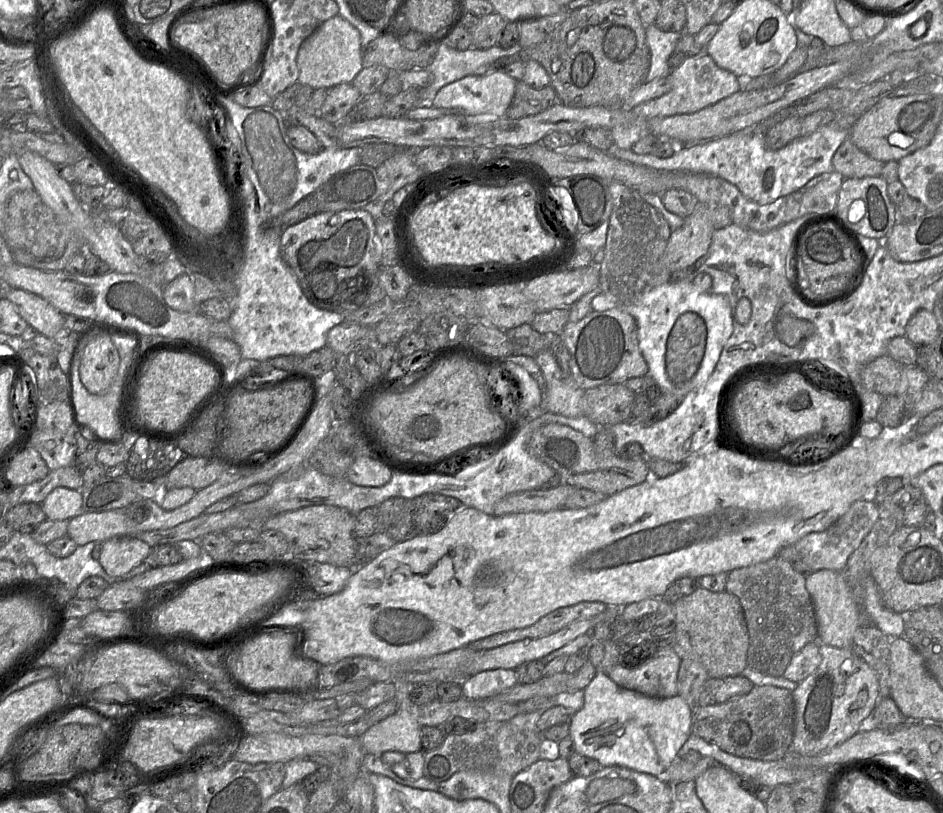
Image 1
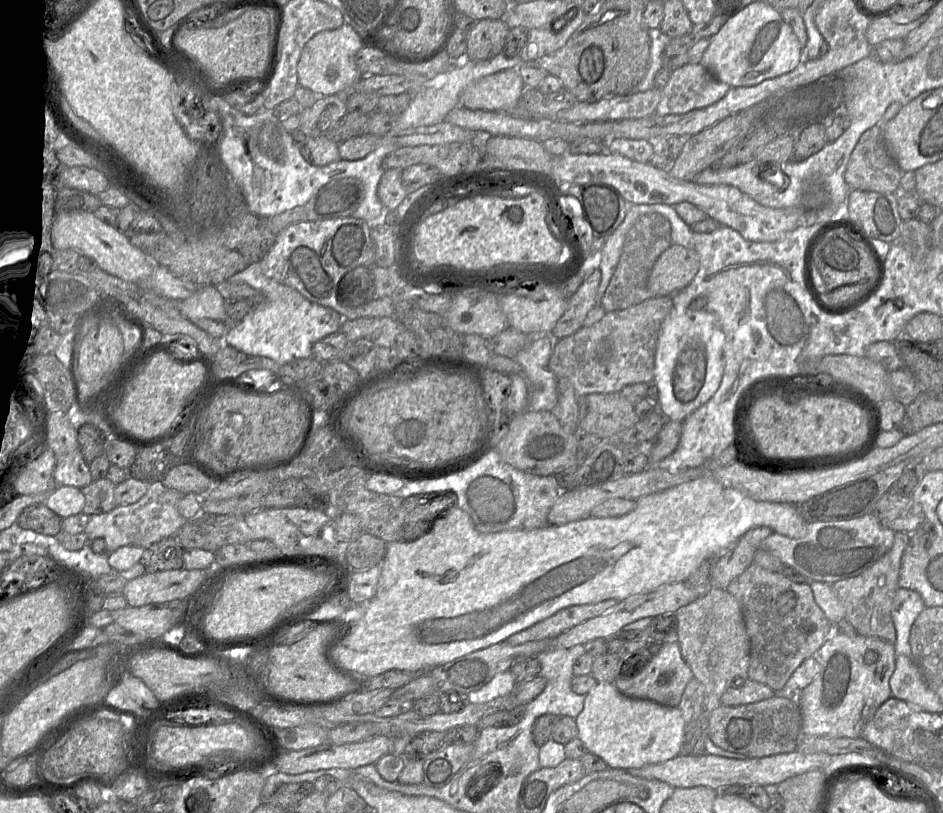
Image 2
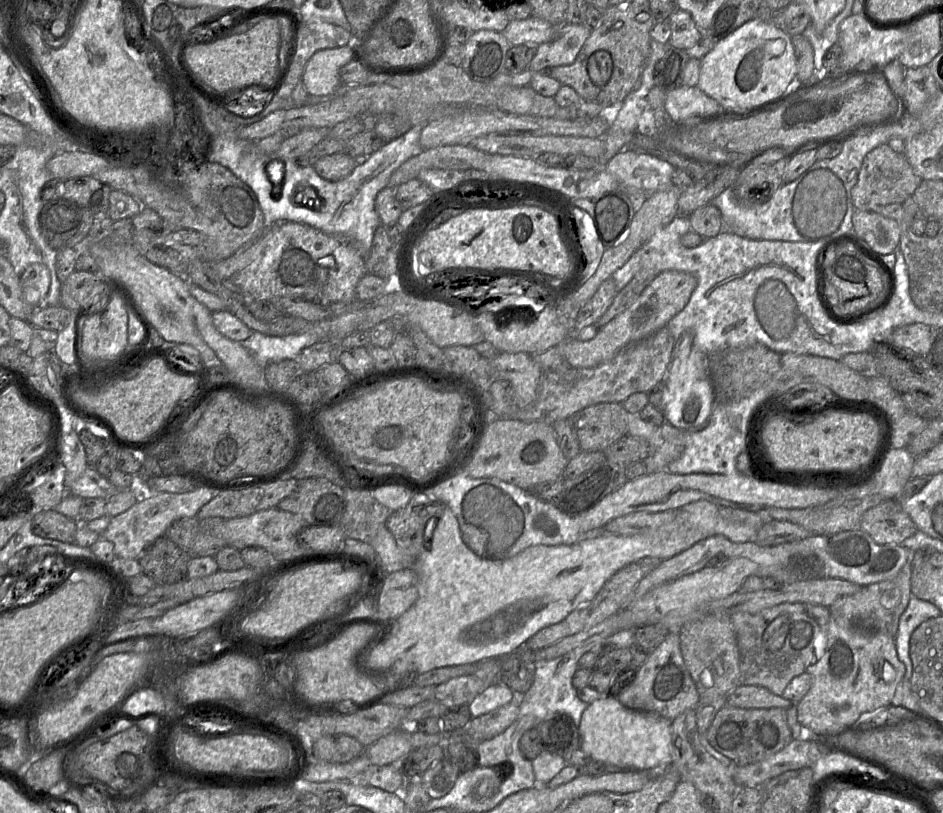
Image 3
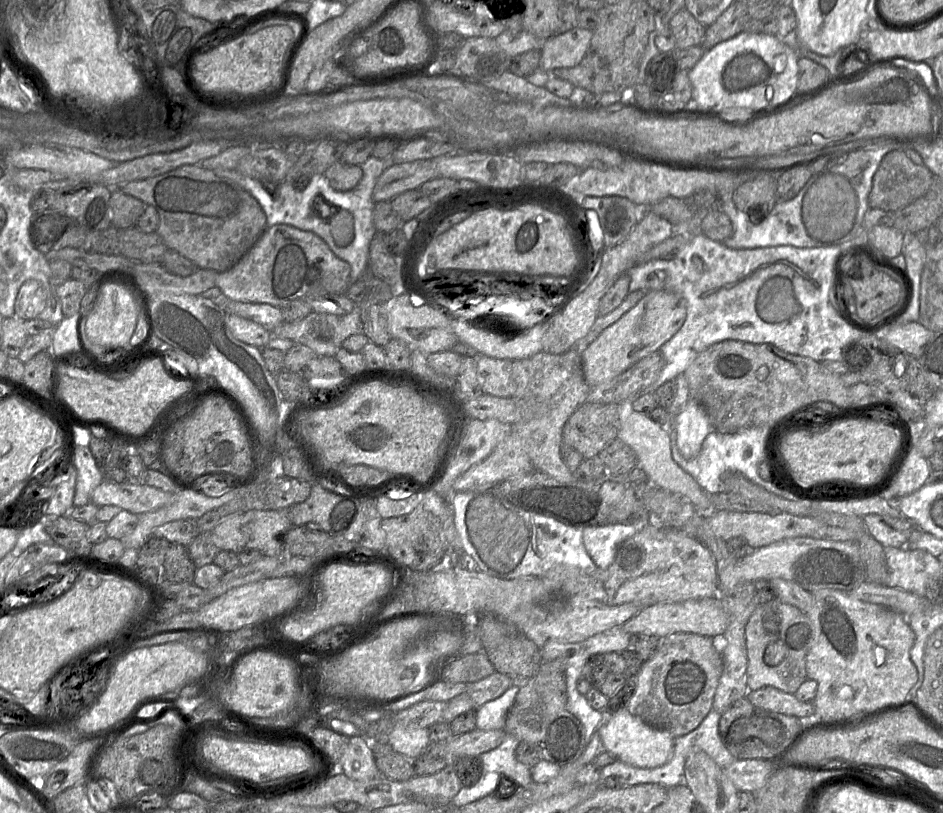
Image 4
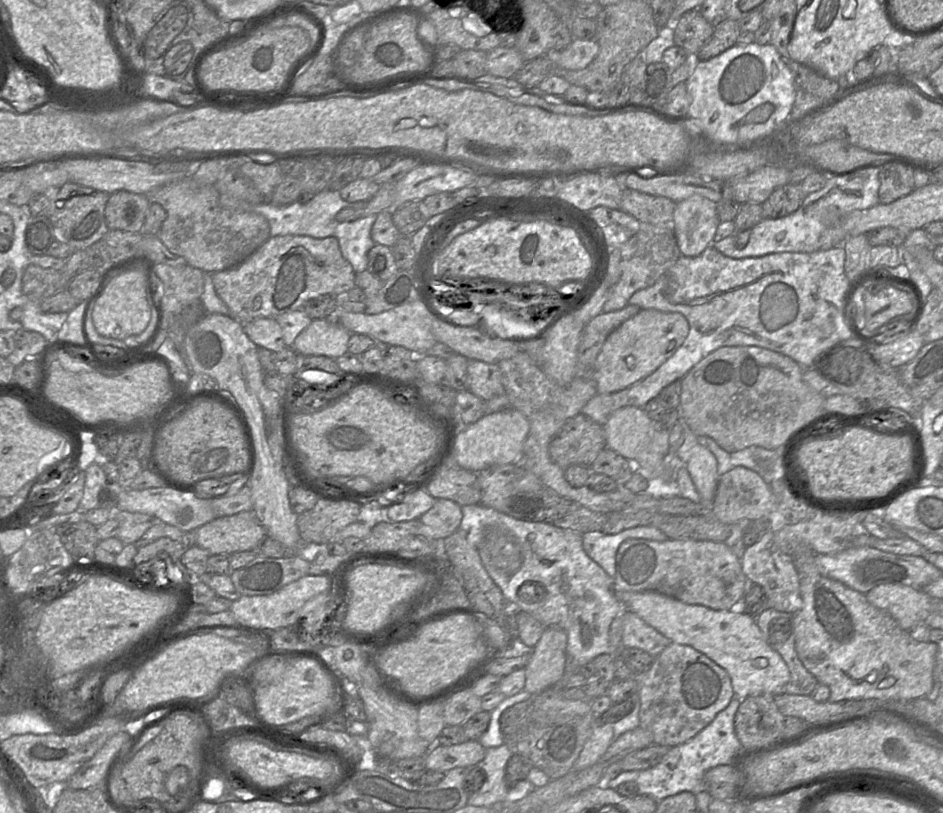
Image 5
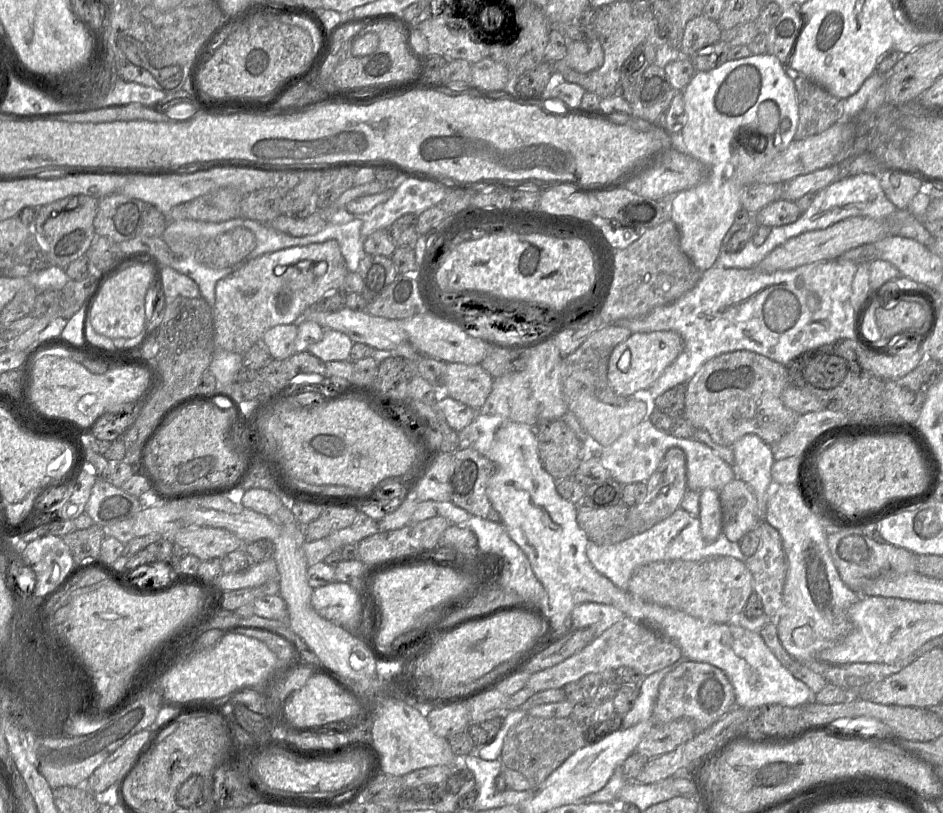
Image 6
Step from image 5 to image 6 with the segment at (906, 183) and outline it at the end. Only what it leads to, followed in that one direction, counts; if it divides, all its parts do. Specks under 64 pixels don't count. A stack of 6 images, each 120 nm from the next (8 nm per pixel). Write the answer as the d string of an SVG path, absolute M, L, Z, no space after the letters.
M894 169L880 172L879 181L886 197L897 209L906 209L923 184L916 177Z

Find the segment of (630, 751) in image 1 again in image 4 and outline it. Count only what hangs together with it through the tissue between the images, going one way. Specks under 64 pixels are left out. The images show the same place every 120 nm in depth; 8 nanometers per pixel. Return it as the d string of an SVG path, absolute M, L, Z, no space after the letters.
M627 709L606 712L605 721L597 730L603 750L616 760L639 768L656 768L665 764L672 757L675 739L670 733L645 723L632 715Z

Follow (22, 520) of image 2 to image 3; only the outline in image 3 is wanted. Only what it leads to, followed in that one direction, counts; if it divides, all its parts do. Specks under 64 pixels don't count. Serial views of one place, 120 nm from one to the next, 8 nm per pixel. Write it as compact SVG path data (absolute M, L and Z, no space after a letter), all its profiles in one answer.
M55 510L39 511L31 519L34 534L66 543L75 542L79 520L71 519Z

